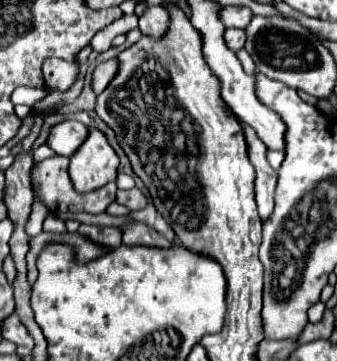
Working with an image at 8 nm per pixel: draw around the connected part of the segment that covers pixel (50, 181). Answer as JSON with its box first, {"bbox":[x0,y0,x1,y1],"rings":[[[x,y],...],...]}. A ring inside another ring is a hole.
{"bbox":[30,155,116,213],"rings":[[[56,155],[56,157],[52,157],[52,159],[46,159],[46,161],[38,163],[38,165],[34,165],[34,169],[32,169],[30,175],[32,175],[32,187],[38,189],[40,199],[48,205],[50,211],[104,213],[106,207],[116,199],[116,183],[110,183],[110,185],[106,185],[104,189],[86,193],[86,195],[74,193],[72,181],[70,181],[70,177],[68,177],[68,157],[62,157],[62,155]]]}

